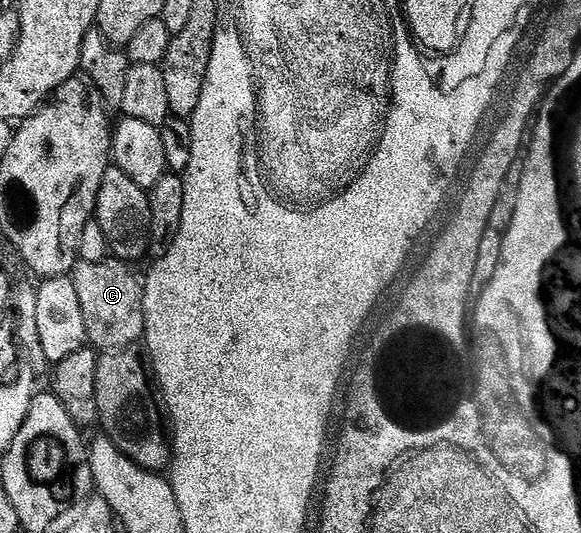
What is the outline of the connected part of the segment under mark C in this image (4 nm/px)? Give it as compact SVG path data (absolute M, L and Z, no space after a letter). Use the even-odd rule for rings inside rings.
M122 259L99 263L78 263L73 270L74 288L81 303L88 343L100 353L118 353L130 349L144 337L142 281Z

